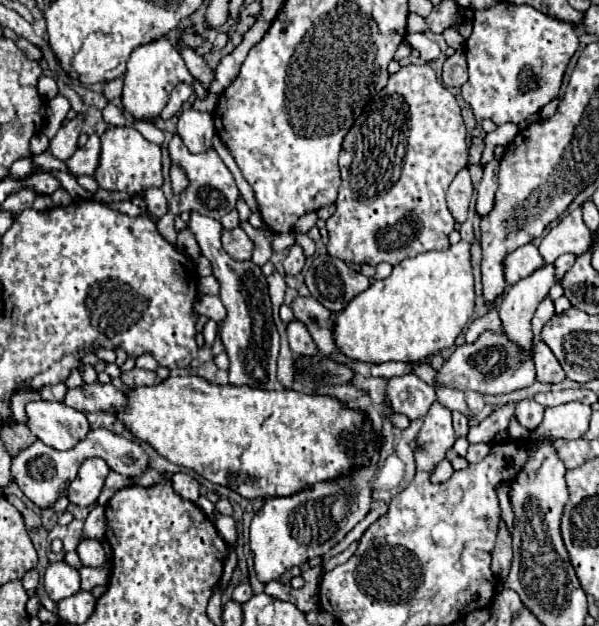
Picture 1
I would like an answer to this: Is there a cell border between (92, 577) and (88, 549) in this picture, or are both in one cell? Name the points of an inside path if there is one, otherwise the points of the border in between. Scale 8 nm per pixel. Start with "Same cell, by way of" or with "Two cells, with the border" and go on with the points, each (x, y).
Two cells, with the border (83, 566), (101, 567), (106, 562), (106, 552), (104, 551), (104, 548), (102, 546), (102, 541)

